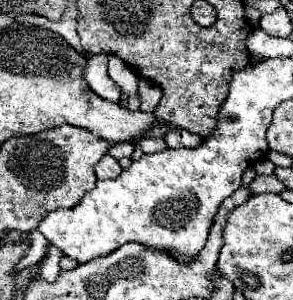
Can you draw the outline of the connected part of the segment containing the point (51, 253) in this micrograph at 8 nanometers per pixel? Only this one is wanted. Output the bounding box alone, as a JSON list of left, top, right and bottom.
[39,244,63,282]

